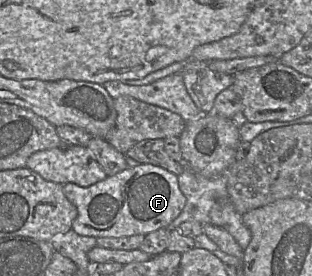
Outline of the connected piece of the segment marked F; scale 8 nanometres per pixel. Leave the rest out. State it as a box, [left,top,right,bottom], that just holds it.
[63,163,186,238]

